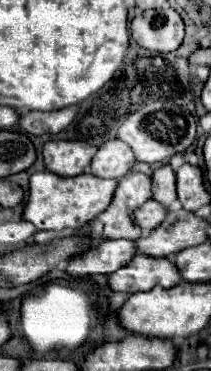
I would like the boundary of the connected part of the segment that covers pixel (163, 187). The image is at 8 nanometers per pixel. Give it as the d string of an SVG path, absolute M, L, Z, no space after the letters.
M165 164L157 170L153 170L153 198L159 200L163 206L171 206L171 202L177 198L175 194L175 170L171 164Z

